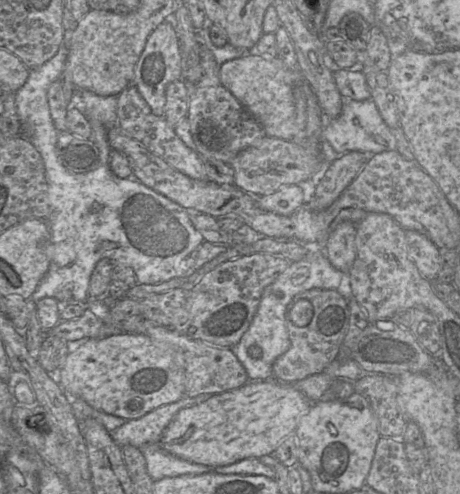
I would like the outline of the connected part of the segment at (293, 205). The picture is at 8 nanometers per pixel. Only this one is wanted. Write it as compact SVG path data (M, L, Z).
M296 184L285 185L272 194L255 197L261 209L285 216L304 204L303 190Z

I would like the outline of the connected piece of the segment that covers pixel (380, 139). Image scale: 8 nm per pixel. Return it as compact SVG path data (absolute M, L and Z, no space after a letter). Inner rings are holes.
M371 98L363 101L345 99L340 115L326 121L322 139L327 140L338 154L355 150L366 154L378 154L397 149L393 130L384 122Z

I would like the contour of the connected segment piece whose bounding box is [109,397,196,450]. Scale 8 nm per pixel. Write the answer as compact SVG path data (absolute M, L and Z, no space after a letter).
M183 397L176 402L162 405L140 418L126 420L124 424L109 432L113 441L120 447L131 445L141 450L149 443L159 442L160 437L175 414L196 398Z

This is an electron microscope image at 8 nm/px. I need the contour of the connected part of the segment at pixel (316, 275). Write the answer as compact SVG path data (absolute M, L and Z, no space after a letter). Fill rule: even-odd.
M309 248L302 260L290 262L288 268L265 287L249 328L239 342L231 348L246 369L250 381L274 379L273 363L289 349L291 343L286 325L286 309L294 296L312 288L335 289L343 294L347 276L348 274L344 274L331 264L324 251ZM252 345L258 345L261 348L262 354L259 358L250 356L248 349Z

